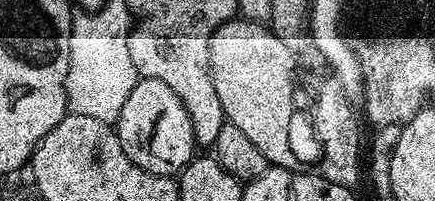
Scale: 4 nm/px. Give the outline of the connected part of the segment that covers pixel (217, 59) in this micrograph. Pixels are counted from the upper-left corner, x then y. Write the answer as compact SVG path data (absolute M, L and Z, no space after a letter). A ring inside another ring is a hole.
M246 19L229 20L211 36L213 87L217 87L224 118L238 127L271 165L295 171L301 162L287 145L287 113L291 113L293 99L291 48L270 28Z

